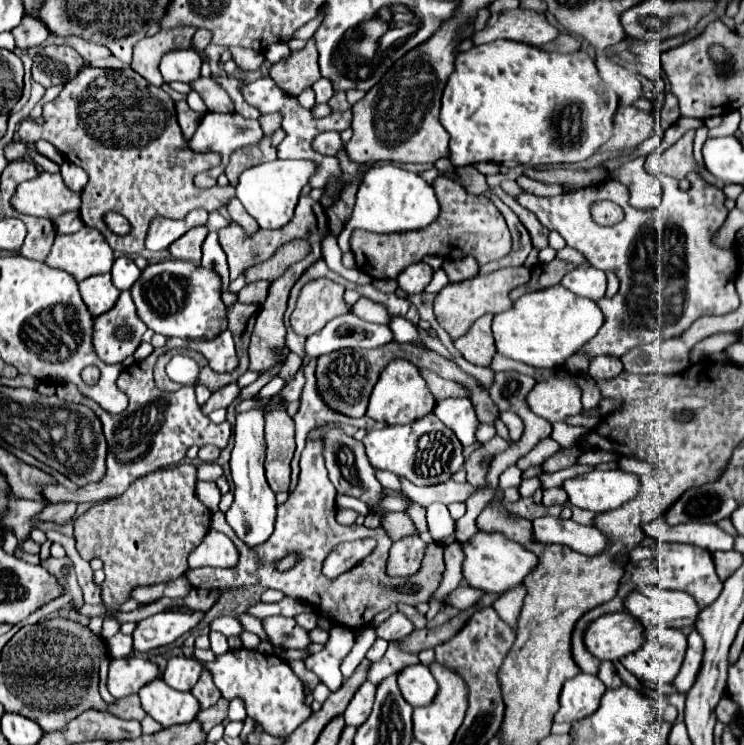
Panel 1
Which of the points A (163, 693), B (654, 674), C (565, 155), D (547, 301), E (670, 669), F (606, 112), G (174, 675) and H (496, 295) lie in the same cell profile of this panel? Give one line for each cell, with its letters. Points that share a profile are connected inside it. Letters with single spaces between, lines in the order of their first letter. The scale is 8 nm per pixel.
A
B E
C F
D
G
H

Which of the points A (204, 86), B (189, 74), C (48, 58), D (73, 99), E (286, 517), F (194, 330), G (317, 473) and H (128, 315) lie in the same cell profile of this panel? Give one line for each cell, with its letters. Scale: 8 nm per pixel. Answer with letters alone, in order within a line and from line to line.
A
B
C
D
E G
F
H

